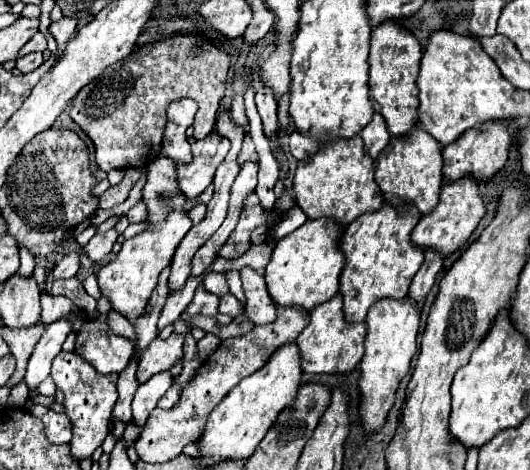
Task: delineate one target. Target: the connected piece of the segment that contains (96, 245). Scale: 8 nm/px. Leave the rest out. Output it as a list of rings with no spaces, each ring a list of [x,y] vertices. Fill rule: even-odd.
[[[110,229],[106,233],[96,233],[90,239],[90,243],[86,245],[86,255],[92,261],[102,261],[112,251],[112,245],[116,243],[116,239],[118,239],[118,231],[116,229]]]

